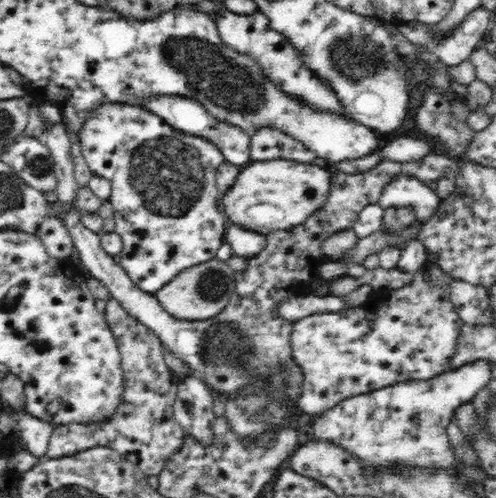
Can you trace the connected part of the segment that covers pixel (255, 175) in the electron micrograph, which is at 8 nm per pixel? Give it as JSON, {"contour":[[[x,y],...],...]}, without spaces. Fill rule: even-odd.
{"contour":[[[294,160],[250,162],[250,166],[242,168],[235,183],[219,199],[219,203],[230,224],[238,224],[263,235],[291,229],[304,223],[324,206],[331,191],[331,176],[326,168]]]}

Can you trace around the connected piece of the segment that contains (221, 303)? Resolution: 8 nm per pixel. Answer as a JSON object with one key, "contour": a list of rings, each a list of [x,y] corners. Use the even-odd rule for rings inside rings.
{"contour":[[[212,259],[180,271],[155,297],[161,306],[174,318],[187,321],[205,321],[215,317],[228,306],[229,298],[236,290],[236,272],[226,261]]]}

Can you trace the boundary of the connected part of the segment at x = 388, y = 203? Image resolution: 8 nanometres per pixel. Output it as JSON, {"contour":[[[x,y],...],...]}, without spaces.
{"contour":[[[396,177],[383,188],[380,207],[386,209],[412,209],[416,222],[424,224],[439,207],[441,198],[424,181],[416,177]]]}

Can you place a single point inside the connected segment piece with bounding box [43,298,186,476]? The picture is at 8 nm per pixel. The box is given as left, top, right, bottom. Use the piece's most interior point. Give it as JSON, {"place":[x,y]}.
{"place":[143,429]}

